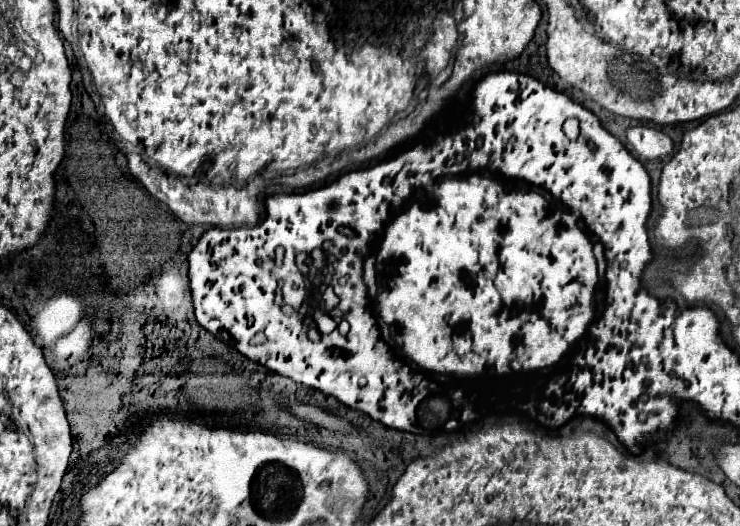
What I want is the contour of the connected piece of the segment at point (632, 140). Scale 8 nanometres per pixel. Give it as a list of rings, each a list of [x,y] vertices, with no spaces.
[[[633,126],[627,130],[627,140],[633,152],[643,160],[655,160],[673,152],[673,140],[657,128]]]

